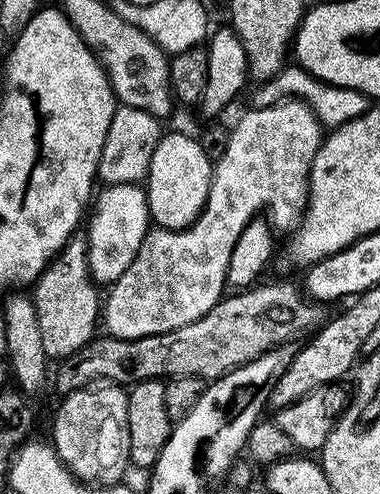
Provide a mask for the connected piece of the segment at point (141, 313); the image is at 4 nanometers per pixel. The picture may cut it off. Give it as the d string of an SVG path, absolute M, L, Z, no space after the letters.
M285 99L281 103L267 106L266 109L253 109L243 111L241 121L236 125L232 125L230 131L230 140L227 142L227 150L223 150L223 158L219 158L213 165L213 177L211 178L211 186L209 187L209 197L205 203L205 209L199 214L199 218L190 228L159 228L154 227L146 232L143 242L139 246L139 254L135 254L135 258L131 262L131 266L127 266L127 270L117 280L114 280L108 289L109 297L106 295L103 300L103 328L108 335L115 338L127 338L134 340L135 338L143 338L151 334L163 334L167 330L175 330L179 326L187 326L191 322L195 322L203 314L207 314L222 299L223 293L226 291L227 285L225 275L227 274L227 266L231 262L231 250L235 250L235 242L239 242L239 234L243 234L252 220L266 208L267 219L278 233L288 233L297 227L305 210L305 205L309 202L309 175L311 174L311 166L315 154L319 150L323 139L323 127L317 120L316 114L308 107L305 101L301 99Z

